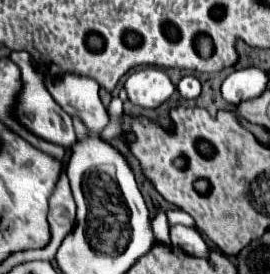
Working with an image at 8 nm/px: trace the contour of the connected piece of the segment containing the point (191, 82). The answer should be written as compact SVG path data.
M185 76L185 78L181 78L181 82L177 84L177 90L181 92L183 98L191 100L191 98L197 98L197 96L201 94L201 84L199 84L199 80L197 80L195 76Z

